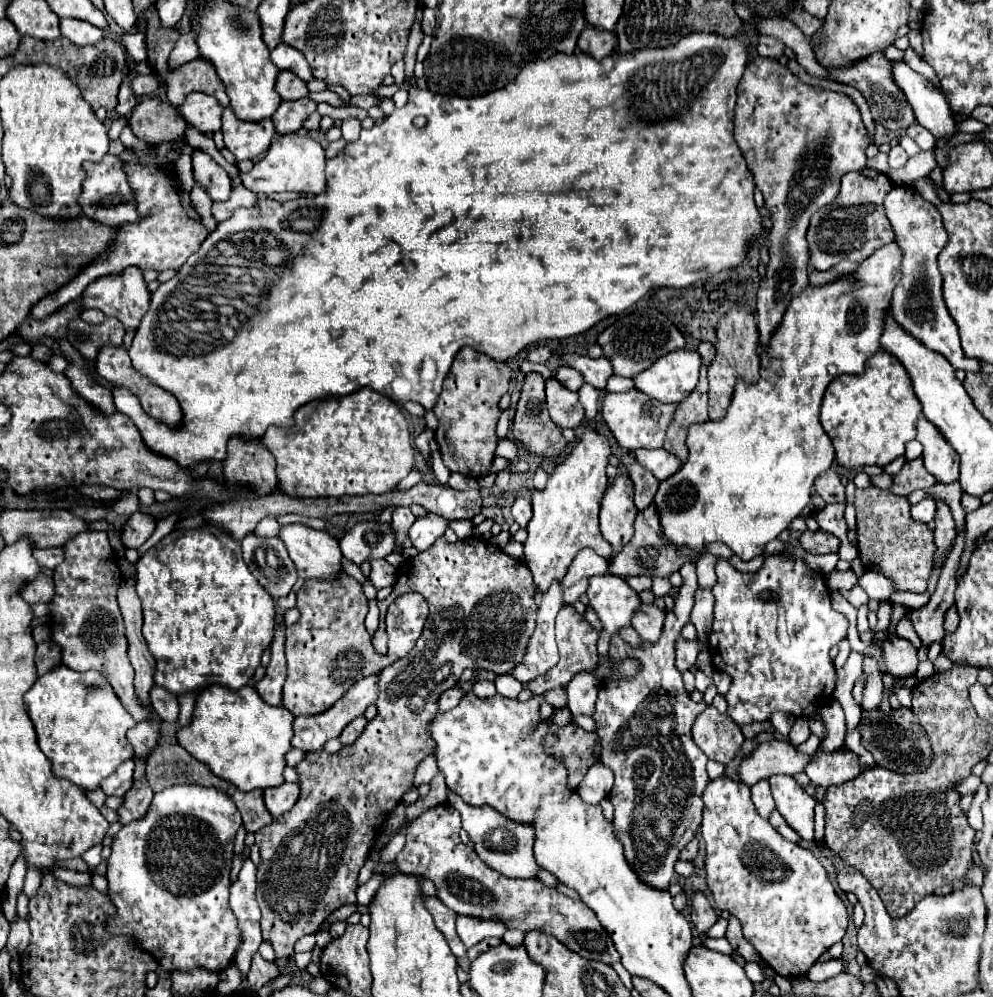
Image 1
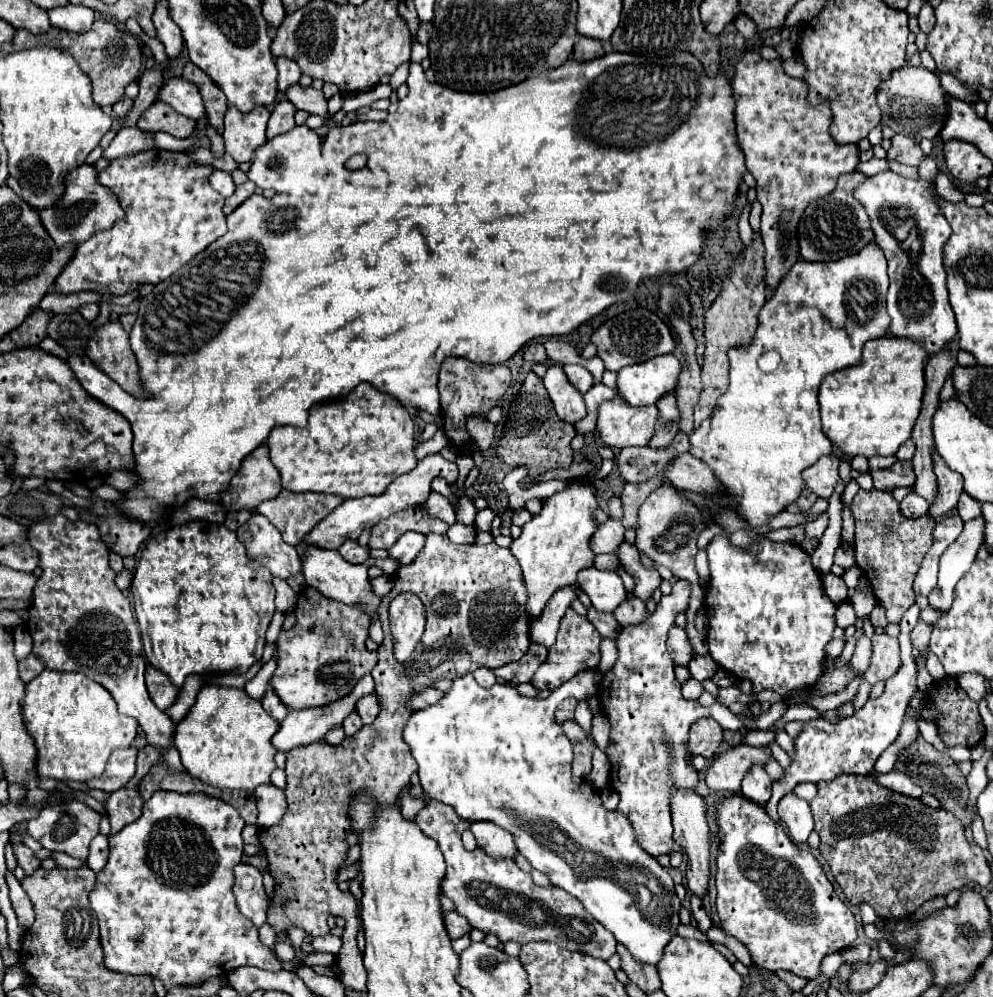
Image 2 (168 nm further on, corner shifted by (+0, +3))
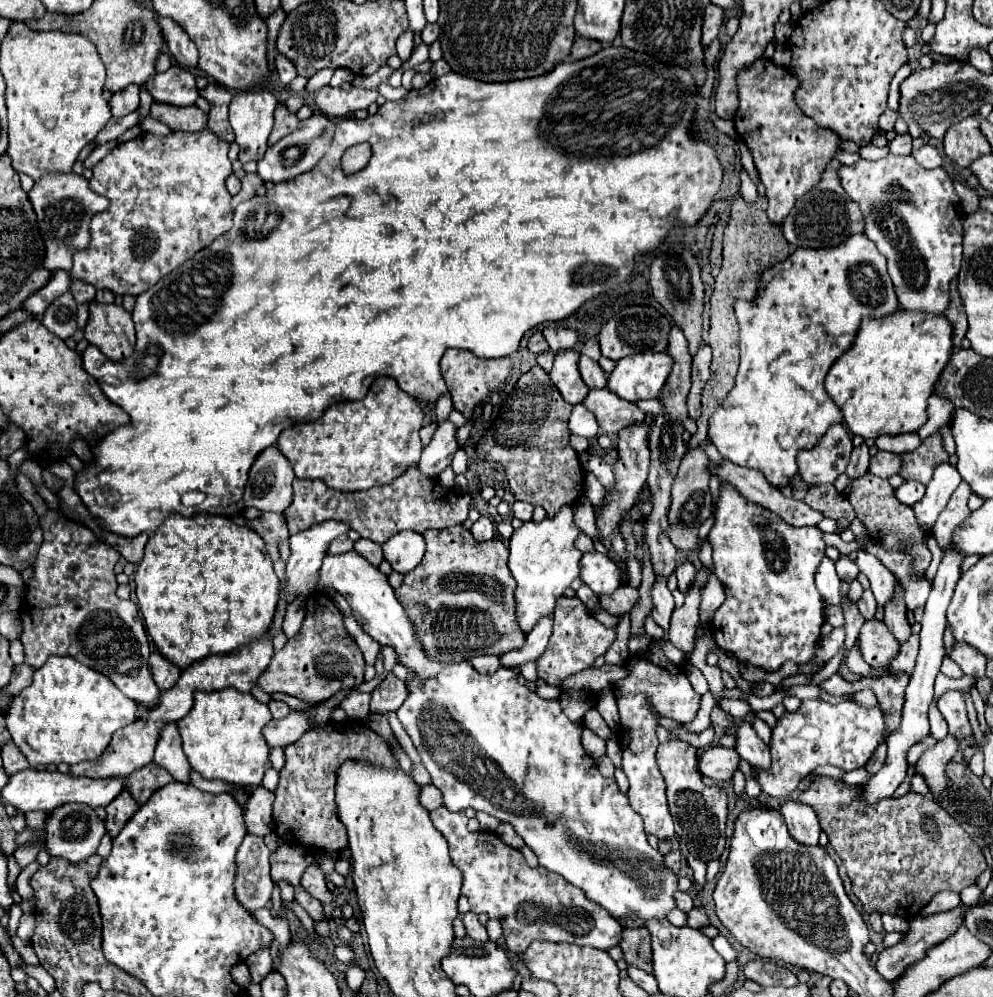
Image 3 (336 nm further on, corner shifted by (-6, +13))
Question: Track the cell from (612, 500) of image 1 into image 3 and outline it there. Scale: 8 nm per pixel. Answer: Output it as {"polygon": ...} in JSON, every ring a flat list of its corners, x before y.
{"polygon":[[659,578,655,582,655,586,651,590,651,596,653,596,653,612,651,612,651,616,667,632,669,618,671,618,671,612,673,612,675,604,673,604,673,596,671,596,671,592,669,592,663,578]]}

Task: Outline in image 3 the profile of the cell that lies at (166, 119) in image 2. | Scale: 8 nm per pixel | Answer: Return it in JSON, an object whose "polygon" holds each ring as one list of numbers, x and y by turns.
{"polygon":[[155,104,151,106,151,118,163,122,171,130,179,132,199,132,207,128,207,114,201,112,197,106,167,106,167,104]]}

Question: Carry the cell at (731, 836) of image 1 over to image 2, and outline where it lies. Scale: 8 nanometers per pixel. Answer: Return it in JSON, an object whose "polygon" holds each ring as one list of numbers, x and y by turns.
{"polygon":[[723,796,715,802,715,822,719,836,717,854,717,916,721,928,743,942,753,958,753,964,771,972,787,970,807,980,819,976,819,964,827,954,853,946,857,938,857,922,847,904,835,894,821,864,809,848,797,846,785,828,773,822,765,808,749,802,745,796]]}

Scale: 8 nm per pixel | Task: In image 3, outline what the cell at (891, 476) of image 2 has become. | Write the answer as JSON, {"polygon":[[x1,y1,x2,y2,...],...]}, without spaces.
{"polygon":[[879,450,875,456,871,456,871,464,869,464,871,474,875,474,879,478,889,478,893,474,899,474,899,470,901,470,899,454]]}

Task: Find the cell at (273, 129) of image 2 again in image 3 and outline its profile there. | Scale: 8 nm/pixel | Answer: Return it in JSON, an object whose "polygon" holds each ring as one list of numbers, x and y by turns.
{"polygon":[[279,104,275,108,275,126,273,126,273,132,269,136,269,146,277,144,283,136,293,132,297,128,297,124,299,124,299,118,293,112,289,112,283,104]]}

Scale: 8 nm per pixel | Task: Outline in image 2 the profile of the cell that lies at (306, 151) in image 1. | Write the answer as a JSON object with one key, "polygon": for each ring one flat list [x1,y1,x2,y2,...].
{"polygon":[[295,126,291,132,267,140,267,144,261,146,261,150,257,150,247,176,261,190,275,190,275,192,291,194,293,190,301,186,303,180,319,174,321,164,323,164,323,156,321,156,321,140,317,132,307,126]]}

